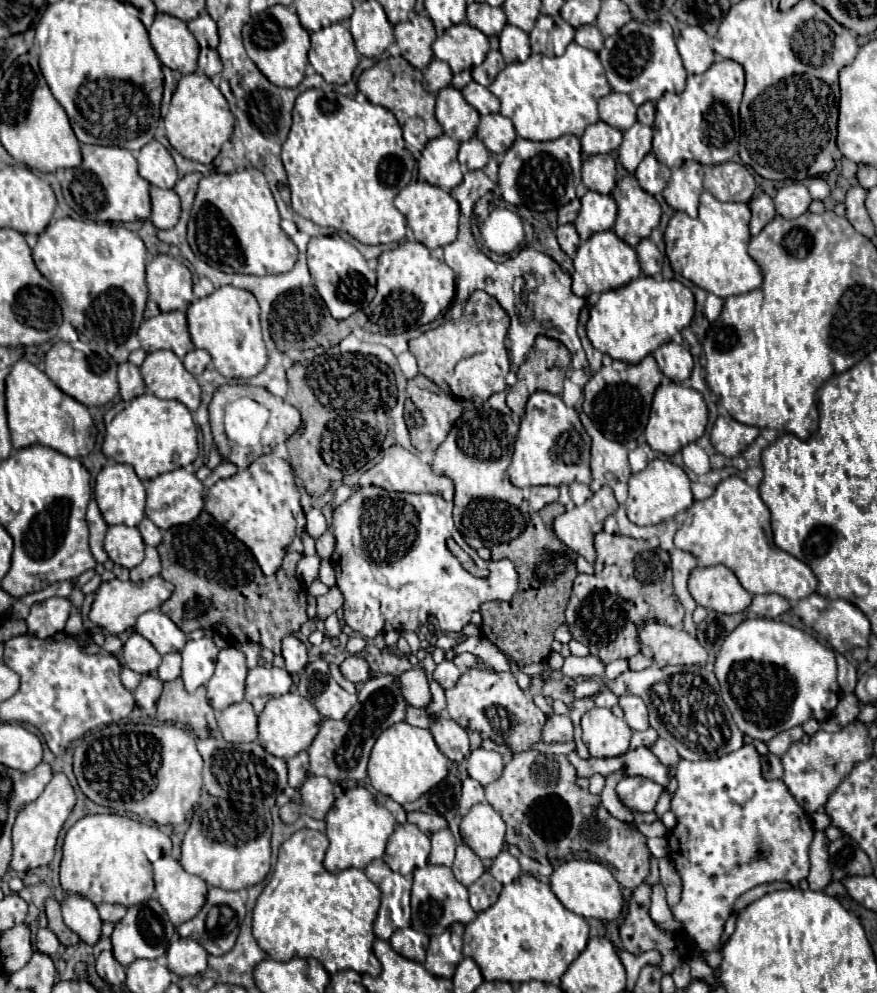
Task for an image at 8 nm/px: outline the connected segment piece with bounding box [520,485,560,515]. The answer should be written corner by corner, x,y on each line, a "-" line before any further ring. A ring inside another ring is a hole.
542,485
520,488
524,491
530,507
530,515
540,511
544,505
558,501
559,487

